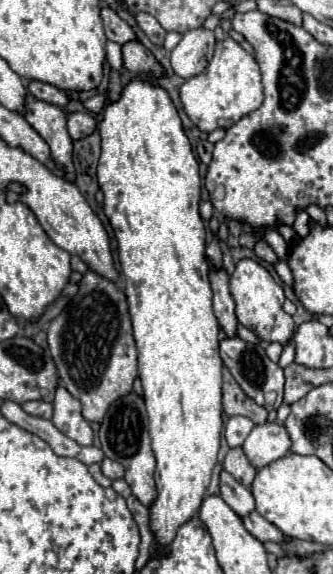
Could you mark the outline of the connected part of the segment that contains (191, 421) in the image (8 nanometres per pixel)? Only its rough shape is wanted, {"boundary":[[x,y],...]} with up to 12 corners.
{"boundary":[[169,93],[103,109],[161,547],[223,429],[202,179]]}

